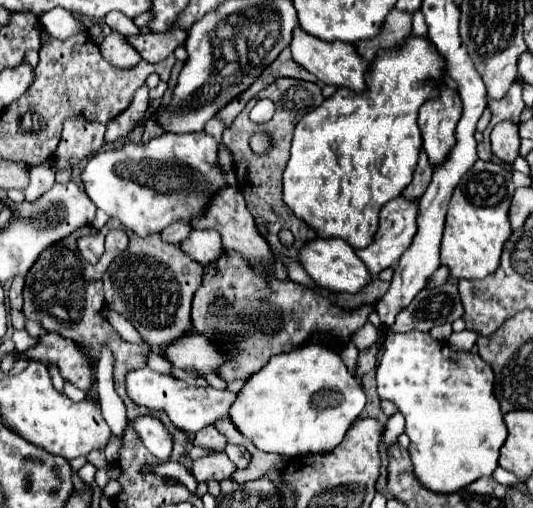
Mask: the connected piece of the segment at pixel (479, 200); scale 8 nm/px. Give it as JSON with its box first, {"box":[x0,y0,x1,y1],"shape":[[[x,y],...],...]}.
{"box":[441,160,515,278],"shape":[[[477,160],[461,178],[449,202],[445,234],[441,242],[441,264],[449,266],[453,278],[485,278],[499,266],[499,256],[513,228],[509,224],[509,204],[515,186],[511,172],[497,162]]]}

